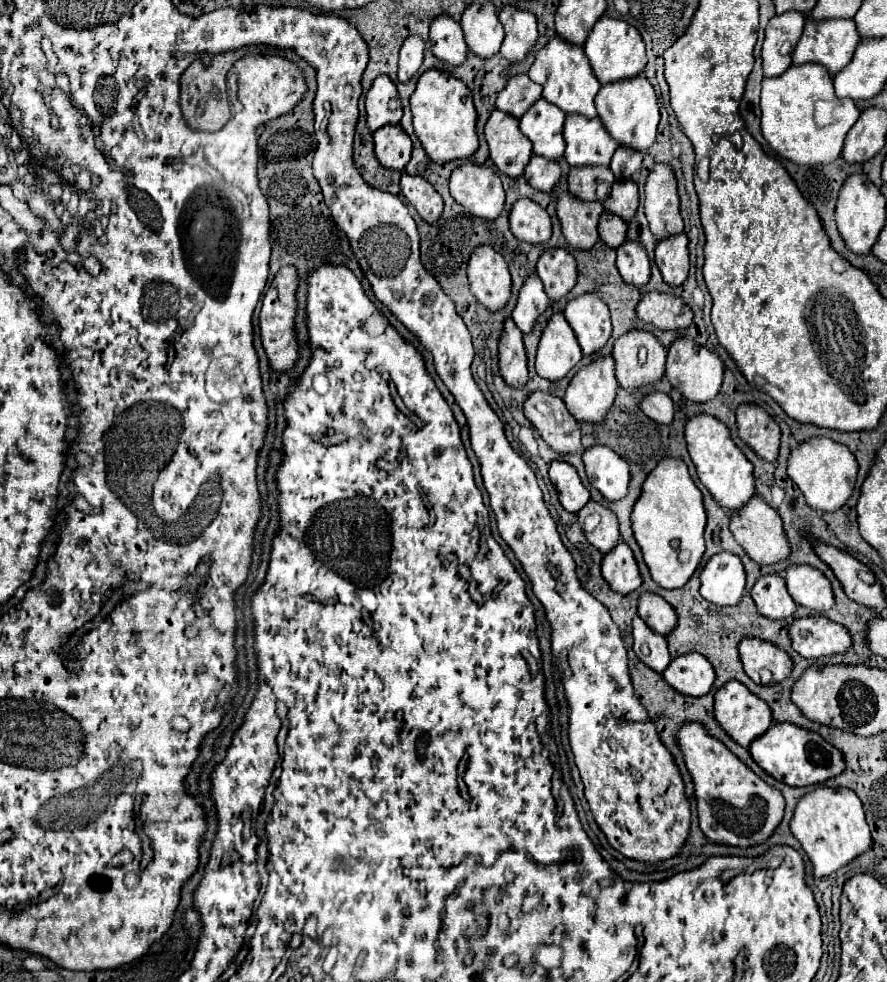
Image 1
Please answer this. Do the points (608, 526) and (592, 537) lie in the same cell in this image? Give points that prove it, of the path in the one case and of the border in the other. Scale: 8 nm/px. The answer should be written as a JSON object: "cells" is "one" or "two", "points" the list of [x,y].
{"cells":"one","points":[[602,533]]}

